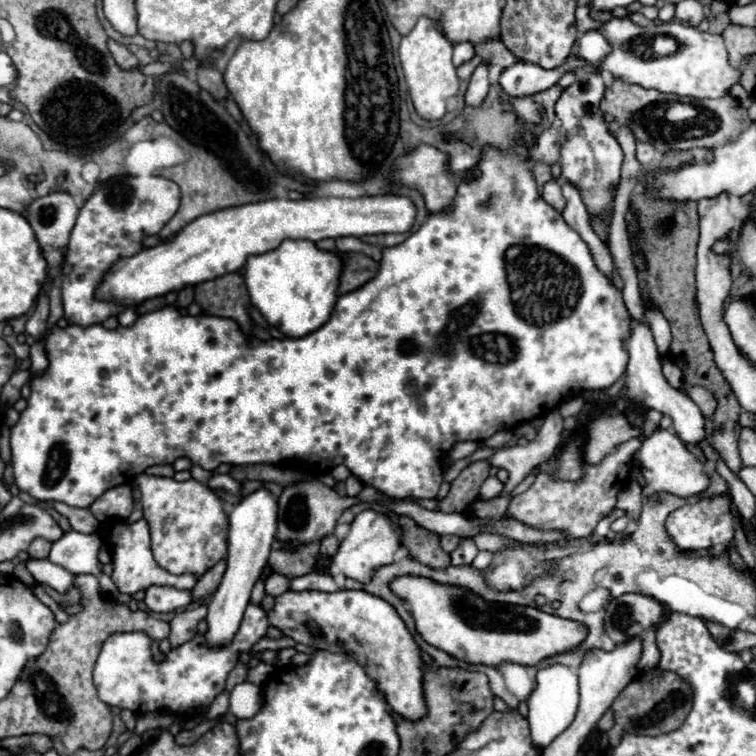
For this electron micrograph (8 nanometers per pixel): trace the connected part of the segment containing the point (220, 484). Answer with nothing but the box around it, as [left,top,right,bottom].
[207,474,241,494]

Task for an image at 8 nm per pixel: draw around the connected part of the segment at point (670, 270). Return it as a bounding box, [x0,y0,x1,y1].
[631,194,743,474]

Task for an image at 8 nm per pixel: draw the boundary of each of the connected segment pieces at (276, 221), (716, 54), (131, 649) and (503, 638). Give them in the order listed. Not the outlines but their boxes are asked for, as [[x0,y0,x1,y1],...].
[[97,196,415,306],[597,16,741,98],[93,604,269,714],[389,576,587,666]]

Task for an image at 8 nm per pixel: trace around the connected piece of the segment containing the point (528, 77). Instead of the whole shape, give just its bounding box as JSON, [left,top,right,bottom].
[501,54,595,96]

